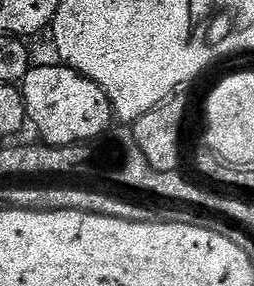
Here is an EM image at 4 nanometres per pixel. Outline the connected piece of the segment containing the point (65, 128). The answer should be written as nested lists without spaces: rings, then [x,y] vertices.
[[[60,62],[30,67],[19,87],[27,106],[28,123],[37,127],[41,135],[38,137],[46,144],[55,147],[84,145],[104,137],[110,131],[109,123],[114,123],[113,107],[107,94],[103,94],[103,90],[95,86],[91,78],[66,68]]]

